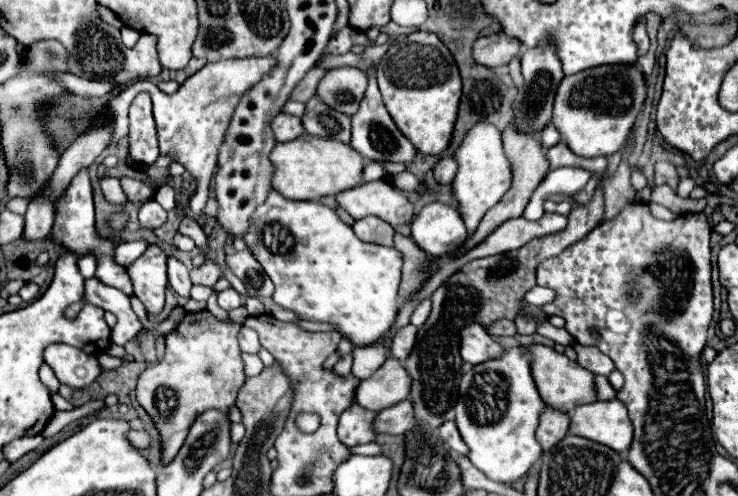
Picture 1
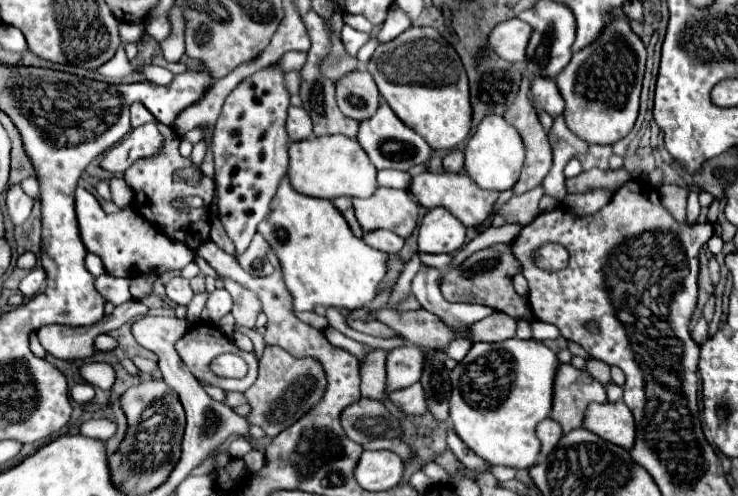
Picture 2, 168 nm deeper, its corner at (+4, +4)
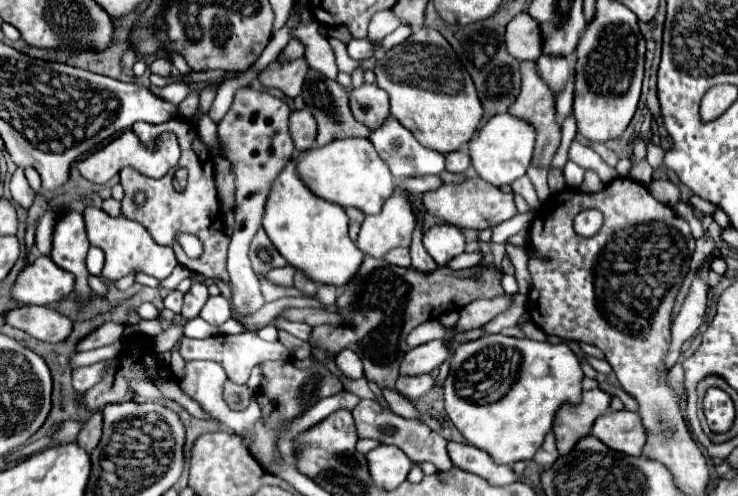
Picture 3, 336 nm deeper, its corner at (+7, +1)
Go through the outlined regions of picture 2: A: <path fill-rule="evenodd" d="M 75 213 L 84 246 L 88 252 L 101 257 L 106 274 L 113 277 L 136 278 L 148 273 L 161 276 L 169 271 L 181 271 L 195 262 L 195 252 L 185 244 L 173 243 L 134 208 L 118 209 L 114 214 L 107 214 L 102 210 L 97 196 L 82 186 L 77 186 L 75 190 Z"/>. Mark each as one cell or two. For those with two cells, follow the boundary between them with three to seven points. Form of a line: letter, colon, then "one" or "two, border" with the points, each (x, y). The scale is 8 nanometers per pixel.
A: one

